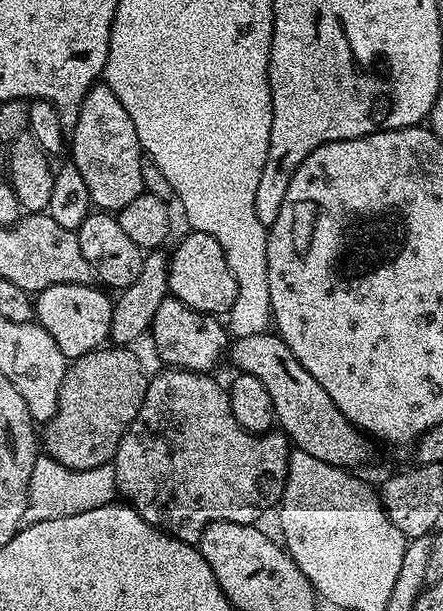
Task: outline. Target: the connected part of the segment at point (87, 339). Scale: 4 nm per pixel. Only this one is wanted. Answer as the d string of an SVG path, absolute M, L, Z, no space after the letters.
M49 285L49 289L34 296L35 319L45 331L53 335L57 346L68 361L79 359L85 353L97 351L108 342L111 334L112 296L106 290L85 285Z

